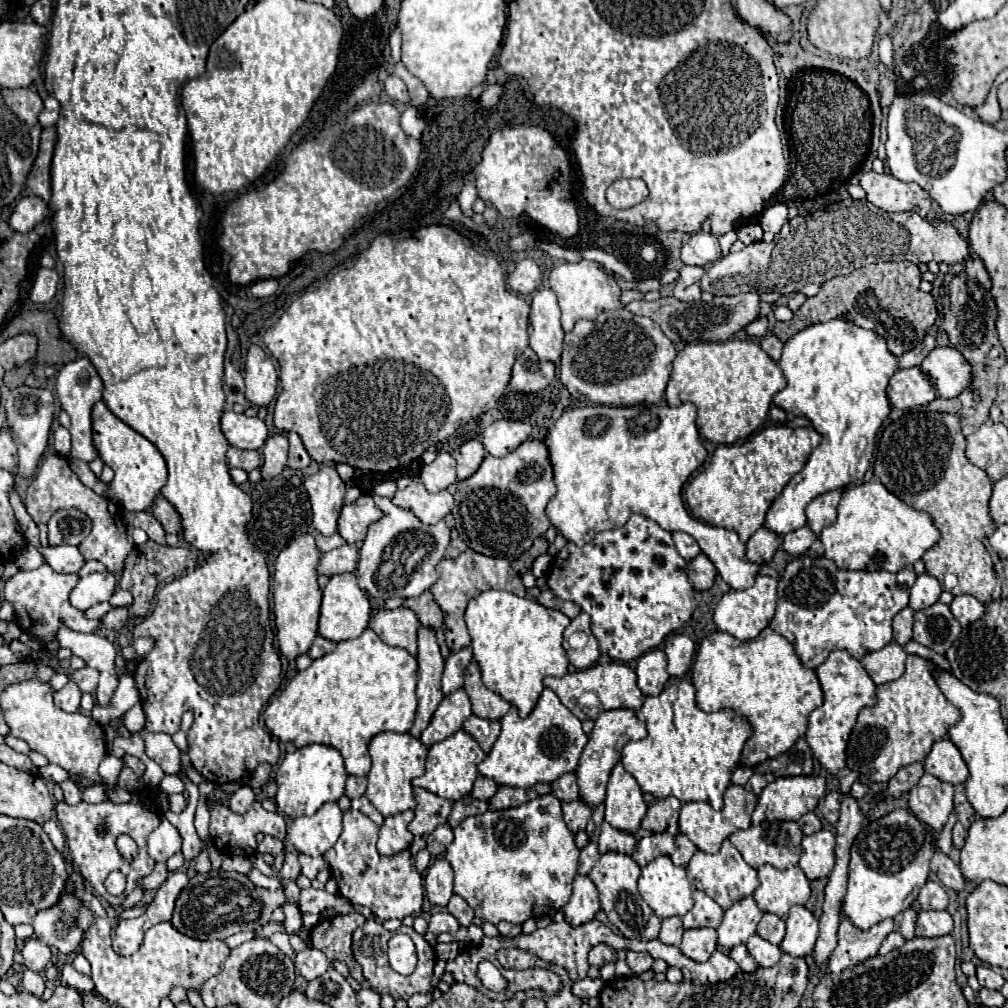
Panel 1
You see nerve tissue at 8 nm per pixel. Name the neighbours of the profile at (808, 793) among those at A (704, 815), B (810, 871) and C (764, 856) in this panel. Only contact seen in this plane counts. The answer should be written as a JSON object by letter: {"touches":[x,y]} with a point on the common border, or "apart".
{"A":{"touches":[754,809]},"B":"apart","C":{"touches":[772,820]}}

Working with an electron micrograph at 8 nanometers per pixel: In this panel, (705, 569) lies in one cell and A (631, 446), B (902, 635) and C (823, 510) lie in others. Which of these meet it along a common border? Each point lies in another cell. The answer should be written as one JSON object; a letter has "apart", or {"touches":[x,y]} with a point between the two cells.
{"A":{"touches":[711,562]},"B":"apart","C":"apart"}

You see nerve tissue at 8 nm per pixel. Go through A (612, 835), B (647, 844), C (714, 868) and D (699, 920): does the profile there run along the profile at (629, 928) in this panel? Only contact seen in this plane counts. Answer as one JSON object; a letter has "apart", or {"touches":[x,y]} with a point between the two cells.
{"A":{"touches":[617,851]},"B":{"touches":[635,861]},"C":"apart","D":"apart"}

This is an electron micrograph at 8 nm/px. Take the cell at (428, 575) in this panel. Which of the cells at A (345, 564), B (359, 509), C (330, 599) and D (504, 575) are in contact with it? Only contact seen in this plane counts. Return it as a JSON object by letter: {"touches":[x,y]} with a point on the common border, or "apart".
{"A":{"touches":[357,559]},"B":{"touches":[374,520]},"C":{"touches":[360,586]},"D":{"touches":[437,572]}}

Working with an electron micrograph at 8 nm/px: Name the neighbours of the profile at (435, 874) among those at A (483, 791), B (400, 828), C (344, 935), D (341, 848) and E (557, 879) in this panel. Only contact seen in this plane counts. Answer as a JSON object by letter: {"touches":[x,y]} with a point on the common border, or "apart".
{"A":"apart","B":"apart","C":"apart","D":{"touches":[423,884]},"E":{"touches":[452,871]}}

